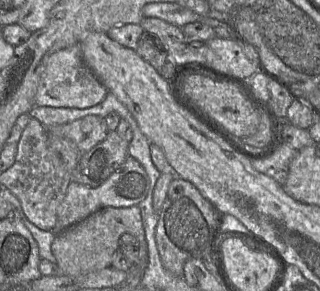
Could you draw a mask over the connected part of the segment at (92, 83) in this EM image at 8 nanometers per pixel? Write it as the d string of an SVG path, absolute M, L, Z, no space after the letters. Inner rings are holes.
M80 44L52 53L46 60L34 98L35 106L86 109L101 103L108 90L85 64Z

